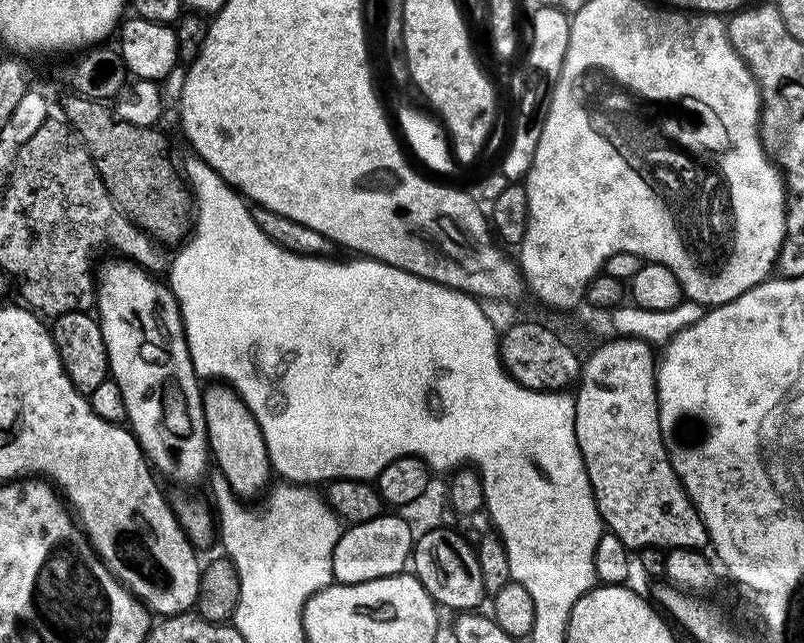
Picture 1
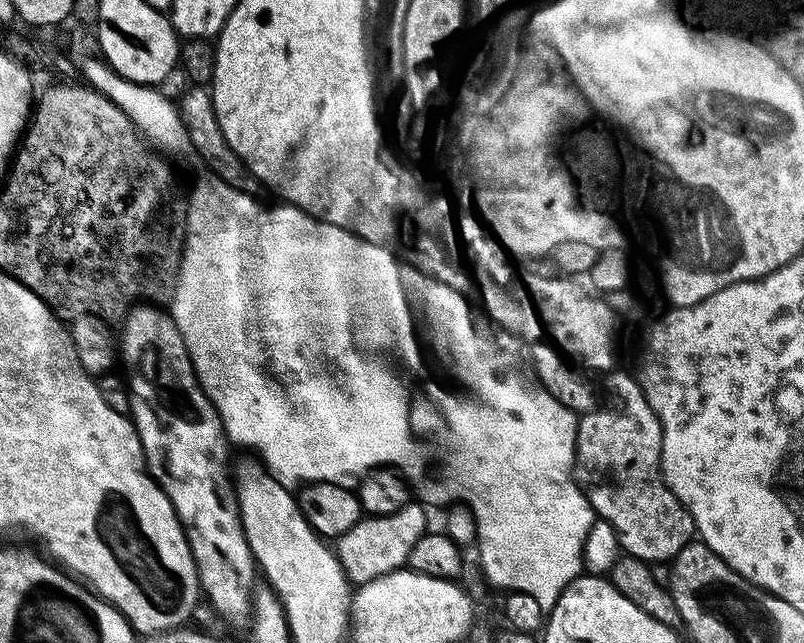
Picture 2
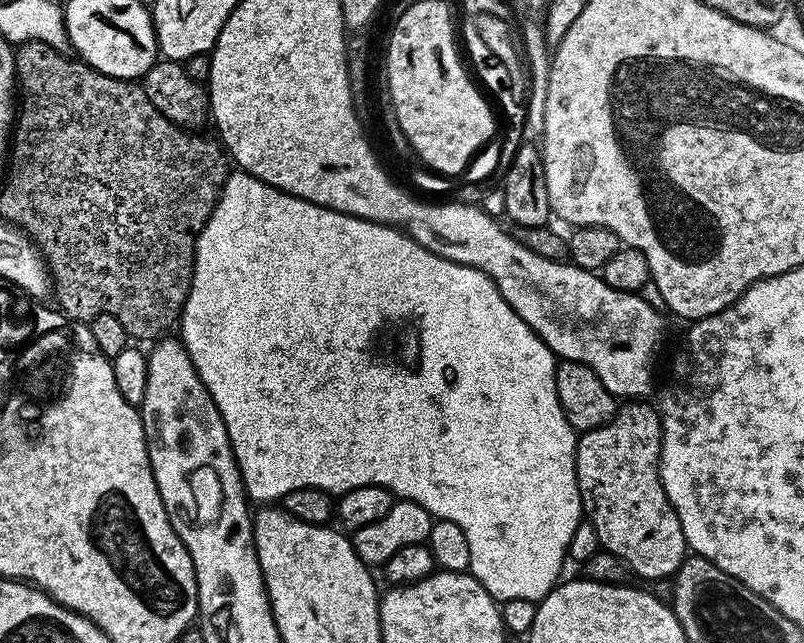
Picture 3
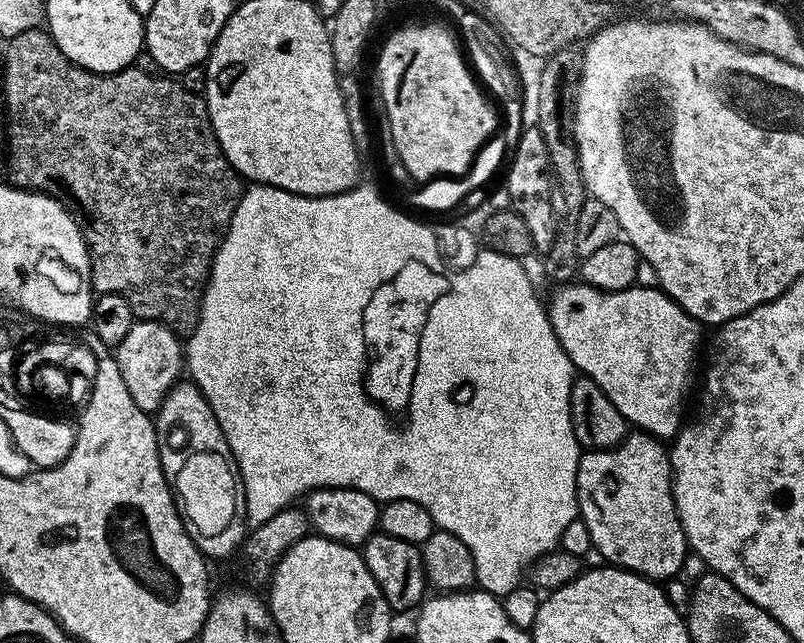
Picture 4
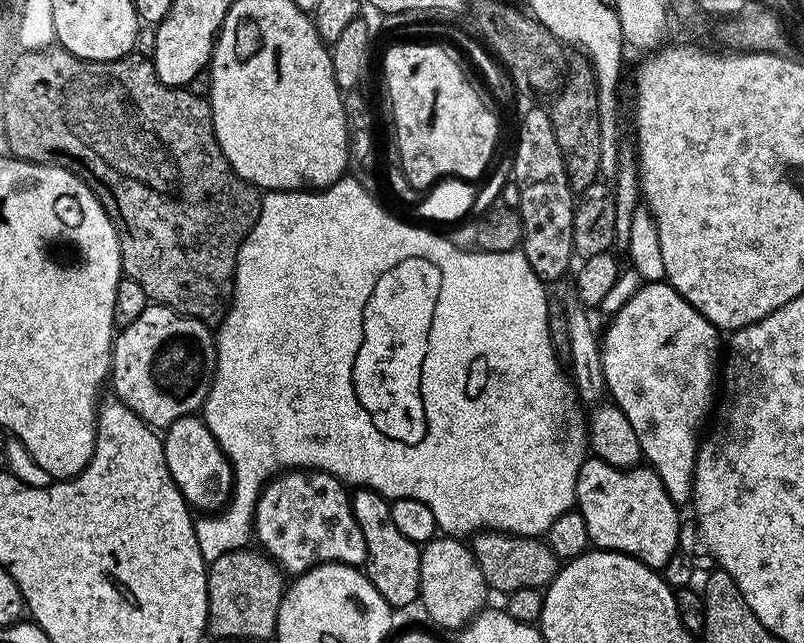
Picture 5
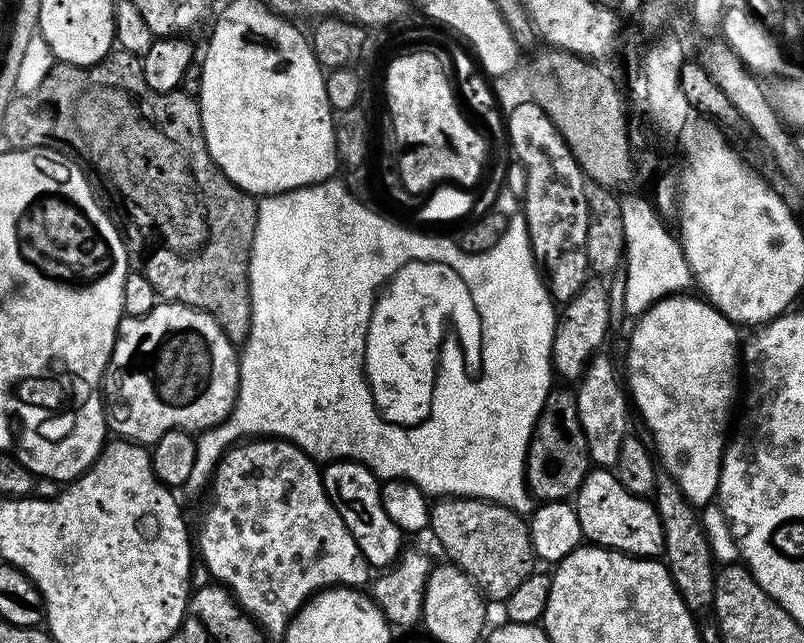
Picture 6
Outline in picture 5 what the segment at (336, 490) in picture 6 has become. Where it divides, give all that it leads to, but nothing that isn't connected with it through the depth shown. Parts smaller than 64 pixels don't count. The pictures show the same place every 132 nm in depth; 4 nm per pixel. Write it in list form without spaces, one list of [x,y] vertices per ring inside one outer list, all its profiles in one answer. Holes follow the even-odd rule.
[[[356,488],[355,491],[351,493],[352,498],[352,513],[354,514],[354,518],[358,522],[358,526],[362,530],[362,538],[366,538],[366,554],[368,555],[364,559],[364,563],[362,565],[363,571],[367,573],[367,576],[374,584],[374,587],[380,594],[382,594],[382,598],[389,603],[389,606],[393,608],[393,610],[400,610],[400,608],[408,608],[413,603],[414,605],[419,601],[420,598],[420,586],[419,586],[419,564],[420,564],[420,551],[421,545],[416,544],[414,541],[411,541],[410,538],[406,538],[405,534],[402,534],[402,531],[398,530],[398,526],[395,525],[395,518],[392,516],[392,505],[389,501],[385,500],[384,497],[377,494],[377,492],[373,488]]]

